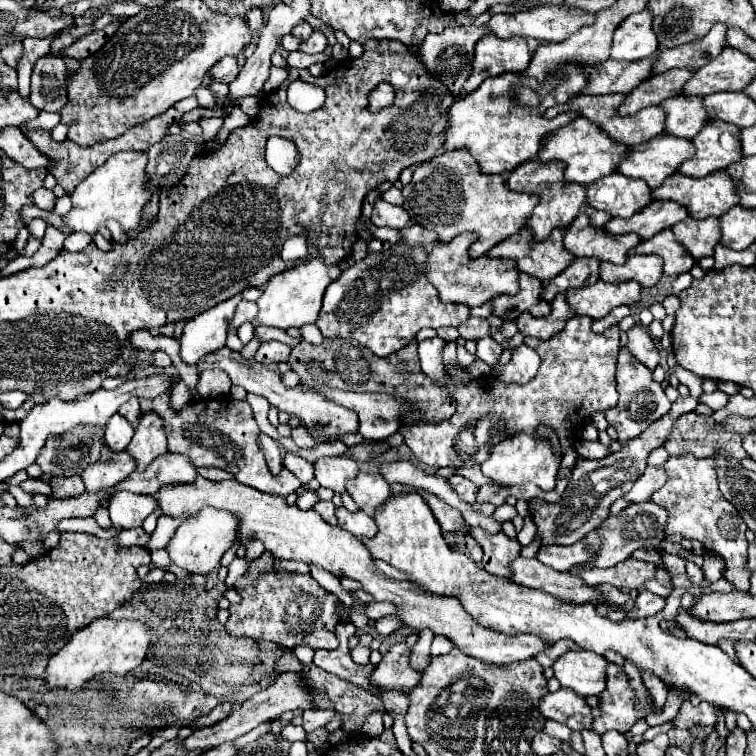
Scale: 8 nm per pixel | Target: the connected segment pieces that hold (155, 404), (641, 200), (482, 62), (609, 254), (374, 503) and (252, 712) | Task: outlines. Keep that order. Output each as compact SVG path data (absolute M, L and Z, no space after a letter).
M162 394L160 398L154 398L154 400L140 400L140 406L142 406L142 412L148 412L148 410L156 410L158 414L174 414L168 406L168 394Z
M620 172L600 178L588 186L588 204L606 210L612 216L630 218L652 202L652 190L646 182L628 178Z
M488 34L478 40L472 72L464 84L464 94L474 92L486 78L504 72L524 72L530 64L530 50L522 36L508 40Z
M582 212L568 228L564 244L574 256L594 256L600 260L610 260L614 264L624 264L628 260L628 250L638 246L642 240L638 234L612 236L604 228L590 224L586 212Z
M360 472L356 476L356 480L348 482L346 492L354 498L354 502L360 506L360 510L374 516L376 508L388 500L390 486L380 474L364 474L364 472Z
M284 672L278 676L278 680L268 686L262 692L256 692L250 700L246 700L242 706L238 706L228 718L220 720L214 726L204 726L194 730L188 738L186 738L186 748L194 750L194 748L208 748L208 746L220 746L222 742L232 742L238 736L250 732L252 728L256 728L258 724L280 716L286 710L310 710L312 708L312 692L308 690L308 686L304 686L304 682L300 682L300 674L296 672Z

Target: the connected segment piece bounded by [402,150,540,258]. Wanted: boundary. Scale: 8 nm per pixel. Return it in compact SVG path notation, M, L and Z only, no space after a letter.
M446 150L444 154L432 158L430 162L416 166L412 182L402 188L402 194L406 198L402 208L410 214L412 222L438 232L440 242L450 242L456 234L462 234L462 232L480 234L480 238L474 242L472 258L488 254L488 250L492 246L496 246L504 238L510 238L512 234L520 232L524 228L524 222L528 220L528 214L532 214L536 202L540 202L540 198L536 198L534 194L518 194L518 192L508 190L506 176L480 174L480 166L476 166L476 160L472 158L472 154L468 154L468 150Z

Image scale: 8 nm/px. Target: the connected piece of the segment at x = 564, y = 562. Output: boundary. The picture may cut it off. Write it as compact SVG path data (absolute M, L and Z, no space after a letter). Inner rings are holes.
M590 532L586 538L572 546L540 546L538 550L538 560L546 566L552 566L554 570L570 570L574 564L592 560L596 554L600 538L596 538L594 532ZM592 548L592 550L588 550Z

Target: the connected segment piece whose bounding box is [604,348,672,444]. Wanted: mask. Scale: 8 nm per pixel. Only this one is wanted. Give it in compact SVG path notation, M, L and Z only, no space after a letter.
M620 348L618 364L616 364L616 382L618 382L618 404L612 410L606 410L606 420L610 426L618 432L618 442L624 444L630 438L636 438L642 434L652 422L660 420L670 410L670 400L666 398L662 386L652 380L652 370L648 370L644 364L636 362L636 358L628 352L628 348Z

